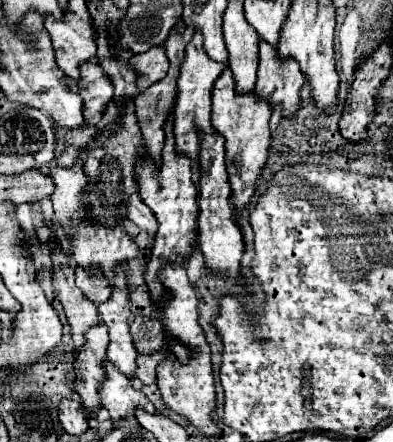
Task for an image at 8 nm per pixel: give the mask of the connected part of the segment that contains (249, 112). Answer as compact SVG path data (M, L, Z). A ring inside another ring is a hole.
M228 67L222 71L222 75L218 77L218 81L214 83L214 89L212 89L212 125L226 139L226 159L230 159L228 175L230 175L230 185L232 185L232 201L238 207L238 211L244 209L246 203L252 199L252 195L256 191L256 181L260 177L260 169L264 167L266 157L268 157L268 147L270 147L268 121L270 121L270 113L272 113L270 101L266 101L262 97L254 97L254 93L238 95L232 71Z

